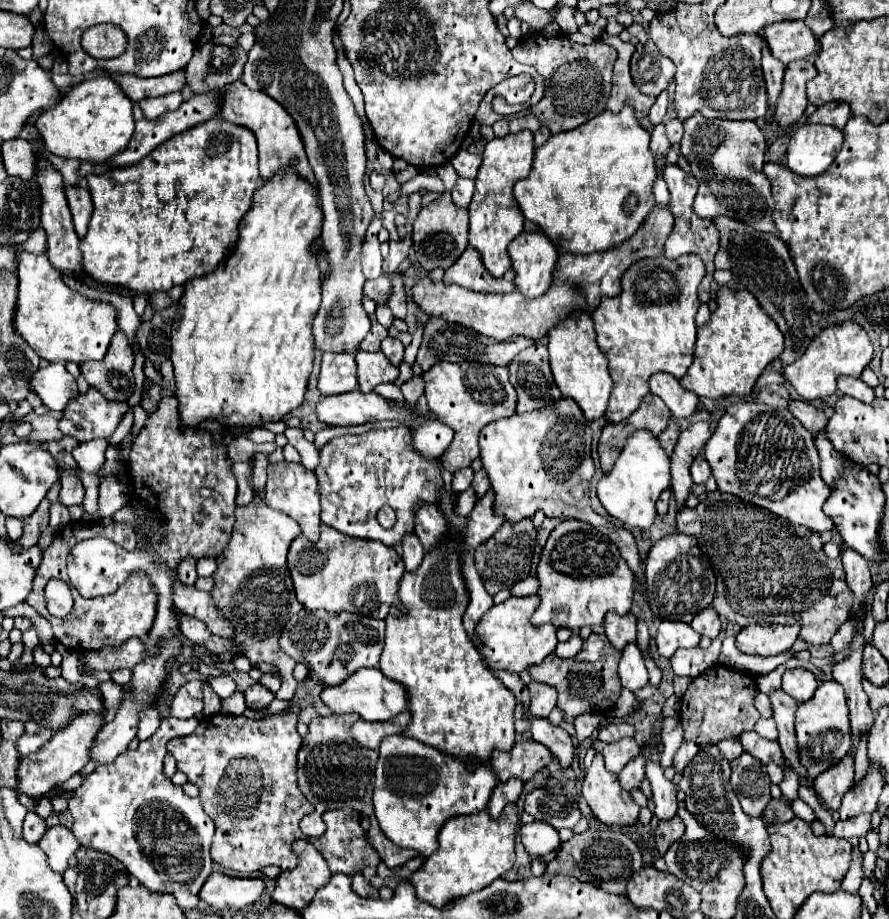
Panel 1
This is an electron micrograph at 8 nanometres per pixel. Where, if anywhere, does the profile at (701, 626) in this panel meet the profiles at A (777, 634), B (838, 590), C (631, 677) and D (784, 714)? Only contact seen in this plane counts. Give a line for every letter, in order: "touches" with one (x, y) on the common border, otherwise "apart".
A: apart
B: touches (716, 611)
C: apart
D: apart

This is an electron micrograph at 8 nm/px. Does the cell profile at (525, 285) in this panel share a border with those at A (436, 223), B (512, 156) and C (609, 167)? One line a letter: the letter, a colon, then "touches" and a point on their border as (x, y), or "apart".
A: apart
B: touches (507, 249)
C: touches (553, 242)

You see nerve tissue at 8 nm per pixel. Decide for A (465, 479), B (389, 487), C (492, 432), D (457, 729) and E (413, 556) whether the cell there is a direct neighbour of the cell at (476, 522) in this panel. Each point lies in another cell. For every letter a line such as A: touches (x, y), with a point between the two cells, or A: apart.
A: apart
B: apart
C: touches (493, 507)
D: touches (465, 532)
E: apart

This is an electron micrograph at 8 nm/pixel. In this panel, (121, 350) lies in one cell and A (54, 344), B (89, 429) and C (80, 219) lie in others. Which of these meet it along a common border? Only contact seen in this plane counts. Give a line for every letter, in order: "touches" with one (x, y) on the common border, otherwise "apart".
A: touches (105, 353)
B: touches (105, 397)
C: apart

